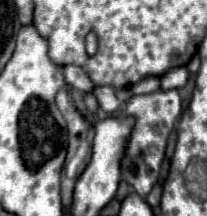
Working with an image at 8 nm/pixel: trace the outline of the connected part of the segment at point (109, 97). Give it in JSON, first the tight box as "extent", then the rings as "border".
{"extent":[93,85,129,115],"border":[[[99,85],[99,87],[95,87],[95,89],[93,89],[93,95],[97,97],[99,105],[101,105],[109,115],[115,113],[115,111],[121,107],[121,103],[125,103],[125,101],[129,99],[129,91],[125,91],[125,89],[115,89],[115,87],[111,87],[111,85]]]}

